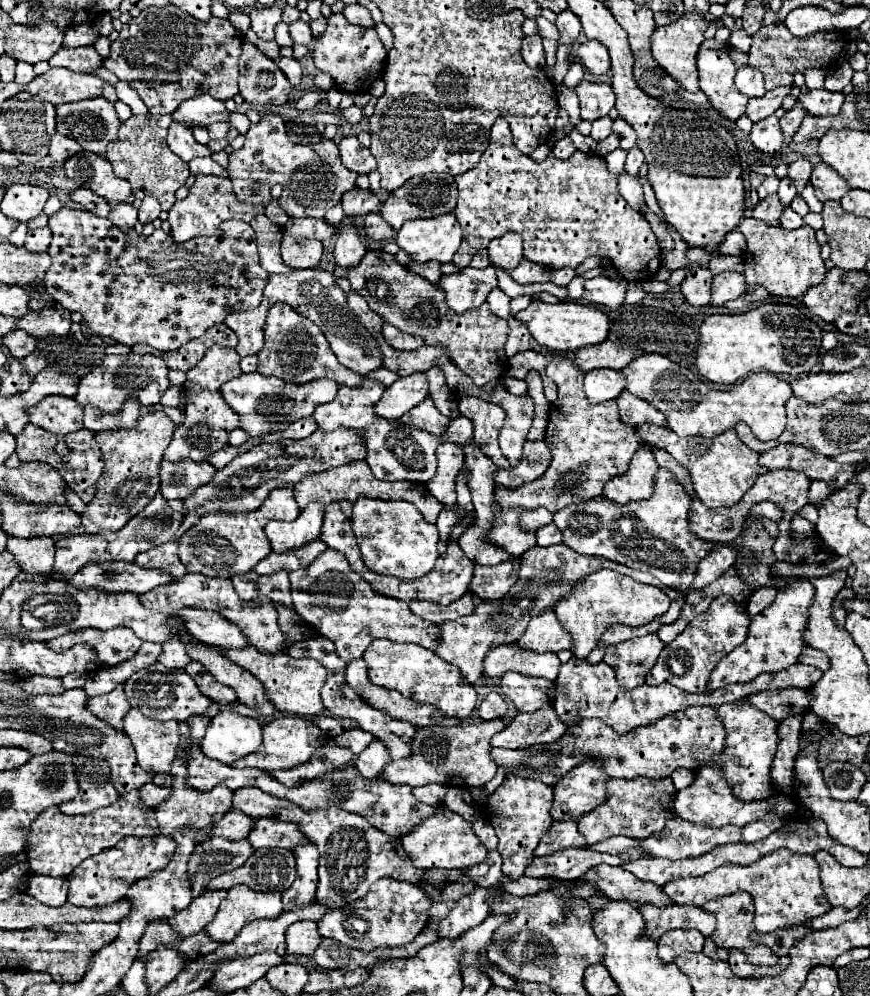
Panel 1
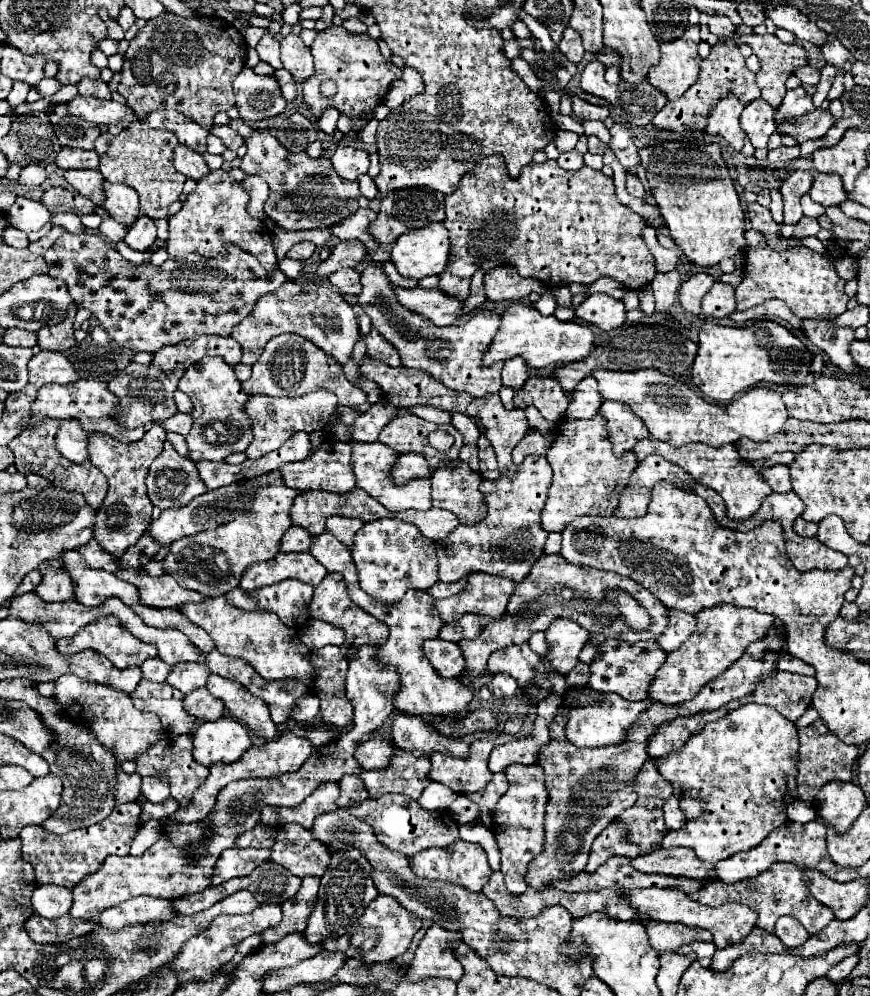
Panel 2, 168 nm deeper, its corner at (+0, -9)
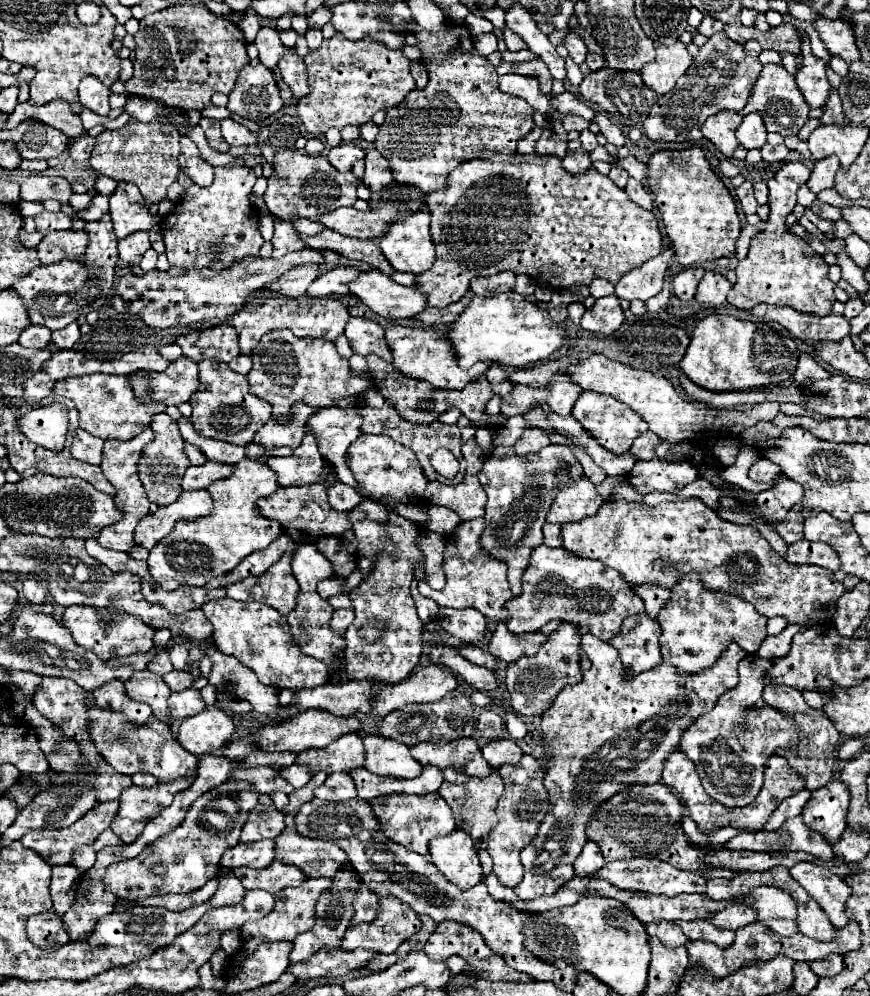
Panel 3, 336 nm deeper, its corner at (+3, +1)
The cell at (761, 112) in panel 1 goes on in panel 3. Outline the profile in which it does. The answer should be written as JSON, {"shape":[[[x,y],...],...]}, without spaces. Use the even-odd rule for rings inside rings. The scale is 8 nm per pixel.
{"shape":[[[802,46],[802,68],[796,74],[796,84],[810,108],[822,108],[826,104],[832,90],[826,78],[826,62],[816,58],[810,46]]]}

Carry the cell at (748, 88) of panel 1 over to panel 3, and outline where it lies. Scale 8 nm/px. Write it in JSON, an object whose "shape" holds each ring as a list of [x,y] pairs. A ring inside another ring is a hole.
{"shape":[[[754,112],[754,114],[748,114],[742,124],[738,126],[736,130],[736,138],[738,138],[738,144],[746,150],[754,150],[754,148],[762,148],[766,144],[766,128],[764,128],[764,122],[760,120],[760,114]]]}

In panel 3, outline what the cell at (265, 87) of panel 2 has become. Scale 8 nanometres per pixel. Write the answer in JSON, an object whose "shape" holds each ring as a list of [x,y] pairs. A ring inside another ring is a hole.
{"shape":[[[246,64],[240,70],[236,86],[232,94],[228,94],[228,104],[226,104],[230,112],[236,112],[252,122],[264,122],[266,118],[276,114],[282,106],[284,100],[280,98],[276,78],[262,64],[258,66]]]}

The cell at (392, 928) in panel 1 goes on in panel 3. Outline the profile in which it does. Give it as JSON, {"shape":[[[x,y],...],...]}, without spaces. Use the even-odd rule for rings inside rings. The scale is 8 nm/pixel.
{"shape":[[[386,896],[380,898],[380,912],[374,922],[350,926],[346,930],[342,948],[366,948],[382,954],[392,954],[404,940],[416,934],[420,926],[420,916],[410,906],[404,906],[404,902],[398,898]]]}

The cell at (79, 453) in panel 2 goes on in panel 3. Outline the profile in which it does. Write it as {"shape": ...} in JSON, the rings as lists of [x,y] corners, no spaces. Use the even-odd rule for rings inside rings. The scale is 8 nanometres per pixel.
{"shape":[[[78,430],[72,442],[72,456],[76,460],[88,462],[88,464],[100,464],[102,462],[102,448],[104,440],[96,438],[84,430]]]}

